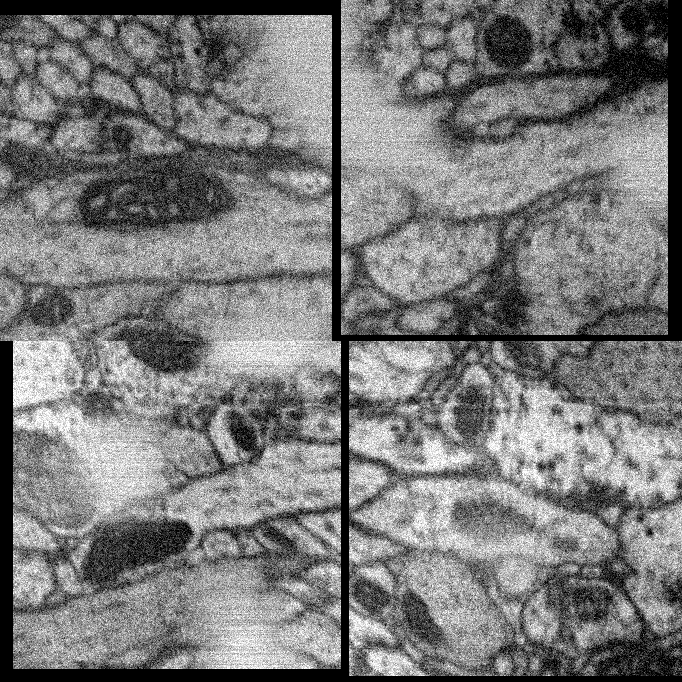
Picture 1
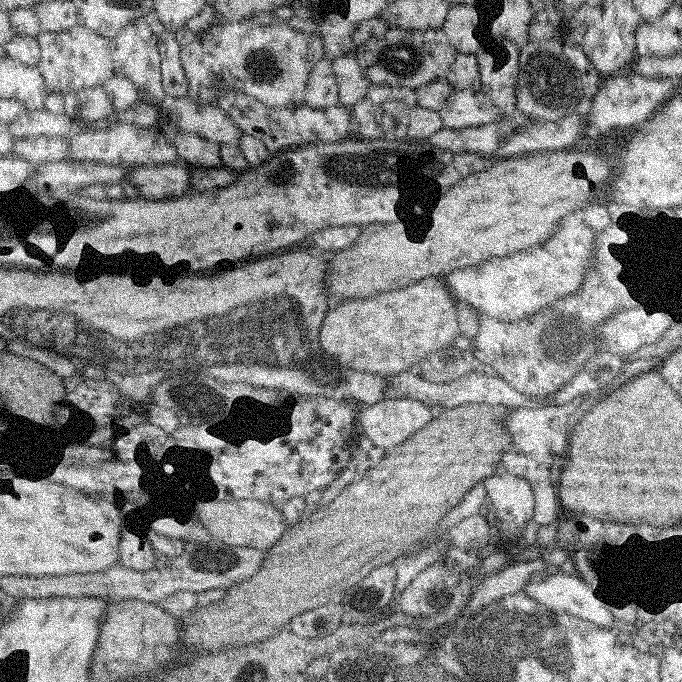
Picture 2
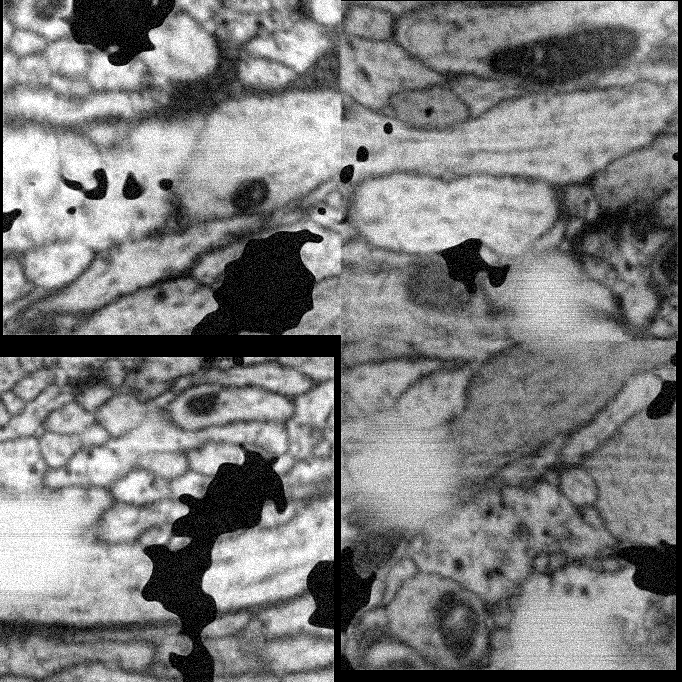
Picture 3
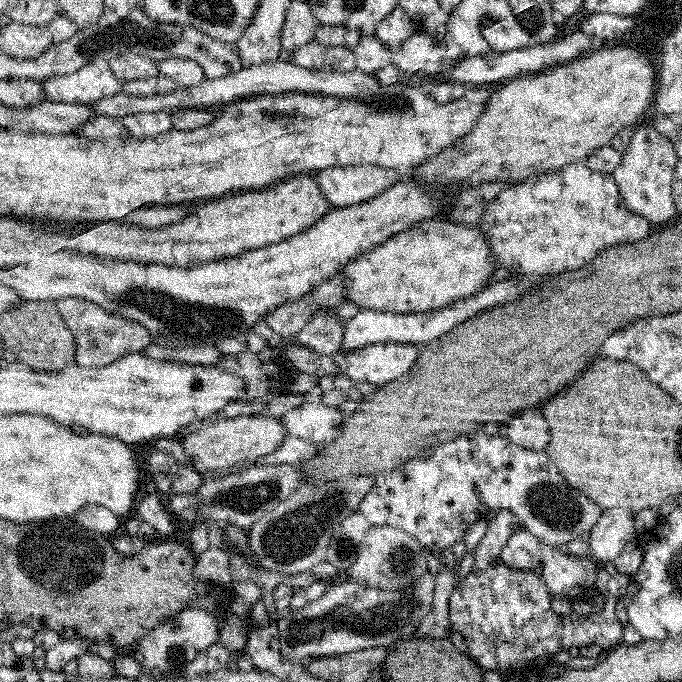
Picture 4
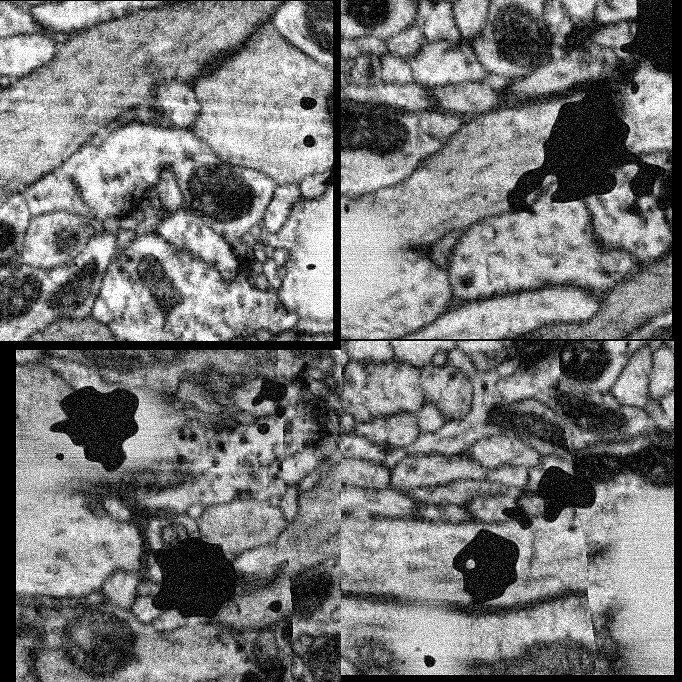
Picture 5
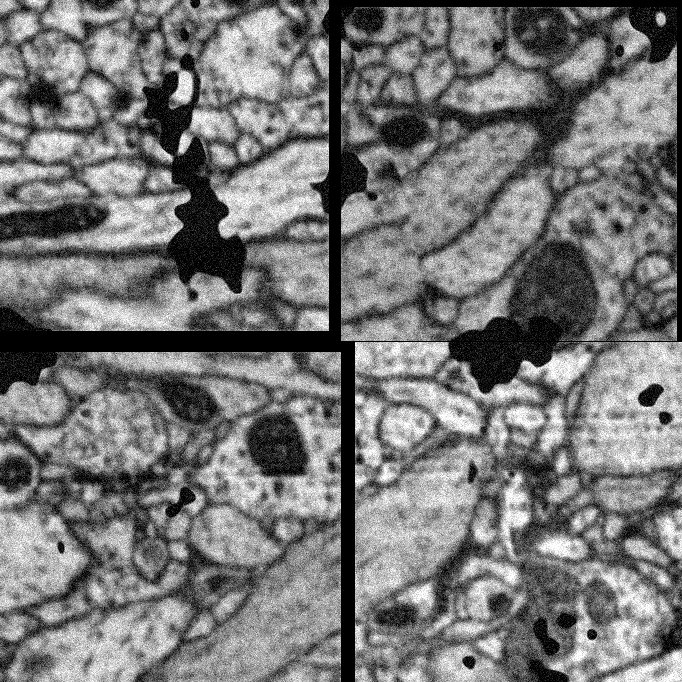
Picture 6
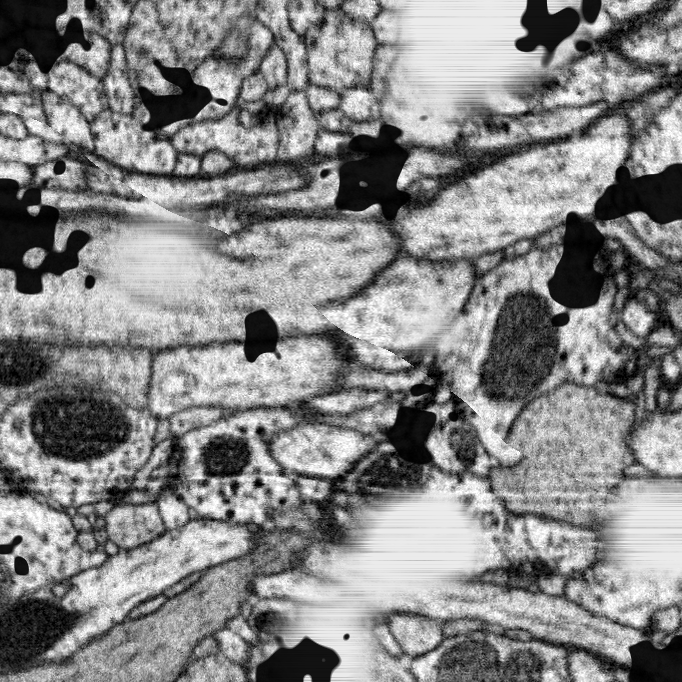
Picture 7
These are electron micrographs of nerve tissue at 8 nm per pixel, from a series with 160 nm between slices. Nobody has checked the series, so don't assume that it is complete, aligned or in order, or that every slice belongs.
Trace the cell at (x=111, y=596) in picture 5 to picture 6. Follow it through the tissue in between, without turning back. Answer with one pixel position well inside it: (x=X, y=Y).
(x=147, y=566)

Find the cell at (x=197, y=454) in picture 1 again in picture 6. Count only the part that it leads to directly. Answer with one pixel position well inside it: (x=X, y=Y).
(x=222, y=535)

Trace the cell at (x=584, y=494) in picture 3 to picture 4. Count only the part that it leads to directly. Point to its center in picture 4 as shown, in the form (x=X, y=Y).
(x=528, y=428)

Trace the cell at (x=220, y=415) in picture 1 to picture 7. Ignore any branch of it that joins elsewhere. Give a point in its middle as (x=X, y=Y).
(x=175, y=514)

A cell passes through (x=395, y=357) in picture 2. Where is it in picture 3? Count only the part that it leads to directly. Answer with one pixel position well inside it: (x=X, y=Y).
(x=157, y=327)

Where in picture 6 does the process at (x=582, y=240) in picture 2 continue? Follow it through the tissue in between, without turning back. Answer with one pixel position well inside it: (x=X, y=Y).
(x=484, y=255)

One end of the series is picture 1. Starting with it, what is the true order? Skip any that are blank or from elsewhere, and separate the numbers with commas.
1, 7, 6, 2, 5, 4, 3

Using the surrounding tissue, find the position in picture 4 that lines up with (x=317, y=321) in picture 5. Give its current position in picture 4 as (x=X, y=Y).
(x=650, y=640)

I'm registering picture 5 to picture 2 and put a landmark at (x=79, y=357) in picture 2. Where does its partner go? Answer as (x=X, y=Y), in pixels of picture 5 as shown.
(x=76, y=357)

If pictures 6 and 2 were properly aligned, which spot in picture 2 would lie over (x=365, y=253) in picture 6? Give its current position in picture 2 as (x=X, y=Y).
(x=365, y=238)

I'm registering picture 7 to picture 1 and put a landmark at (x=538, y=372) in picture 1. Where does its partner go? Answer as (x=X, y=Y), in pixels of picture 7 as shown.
(x=464, y=463)

